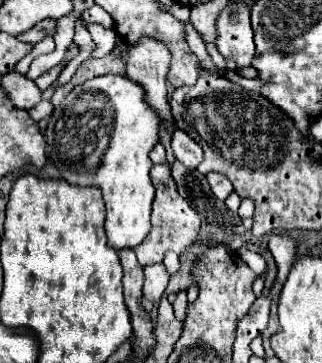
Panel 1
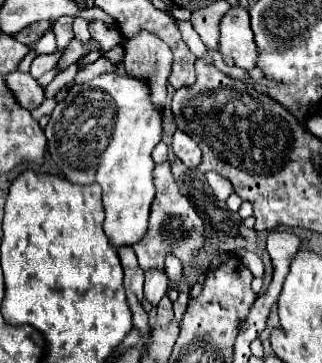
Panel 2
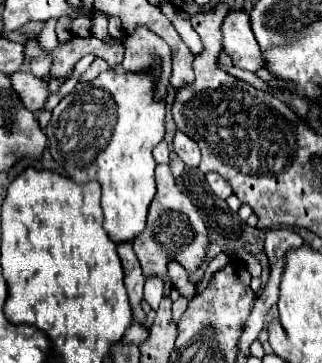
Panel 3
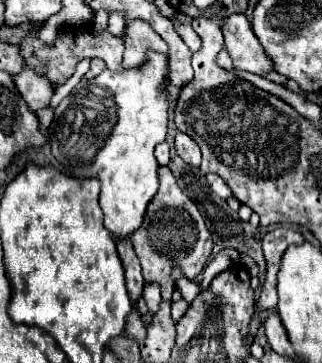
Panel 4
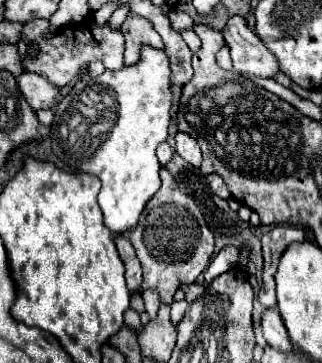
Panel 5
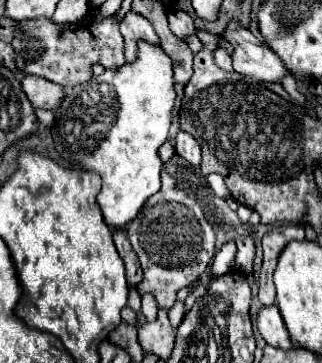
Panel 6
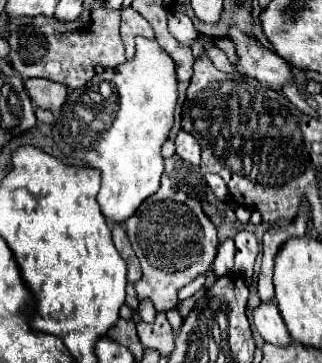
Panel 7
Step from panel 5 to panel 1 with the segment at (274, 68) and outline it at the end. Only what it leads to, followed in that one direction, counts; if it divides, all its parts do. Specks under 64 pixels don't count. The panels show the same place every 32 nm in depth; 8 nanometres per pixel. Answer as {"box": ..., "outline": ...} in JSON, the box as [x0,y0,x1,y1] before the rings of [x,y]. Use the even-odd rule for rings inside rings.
{"box":[216,2,256,68],"outline":[[[230,2],[220,20],[216,22],[218,38],[216,48],[224,58],[232,58],[238,68],[252,66],[256,56],[256,44],[250,28],[250,8],[240,2]]]}

